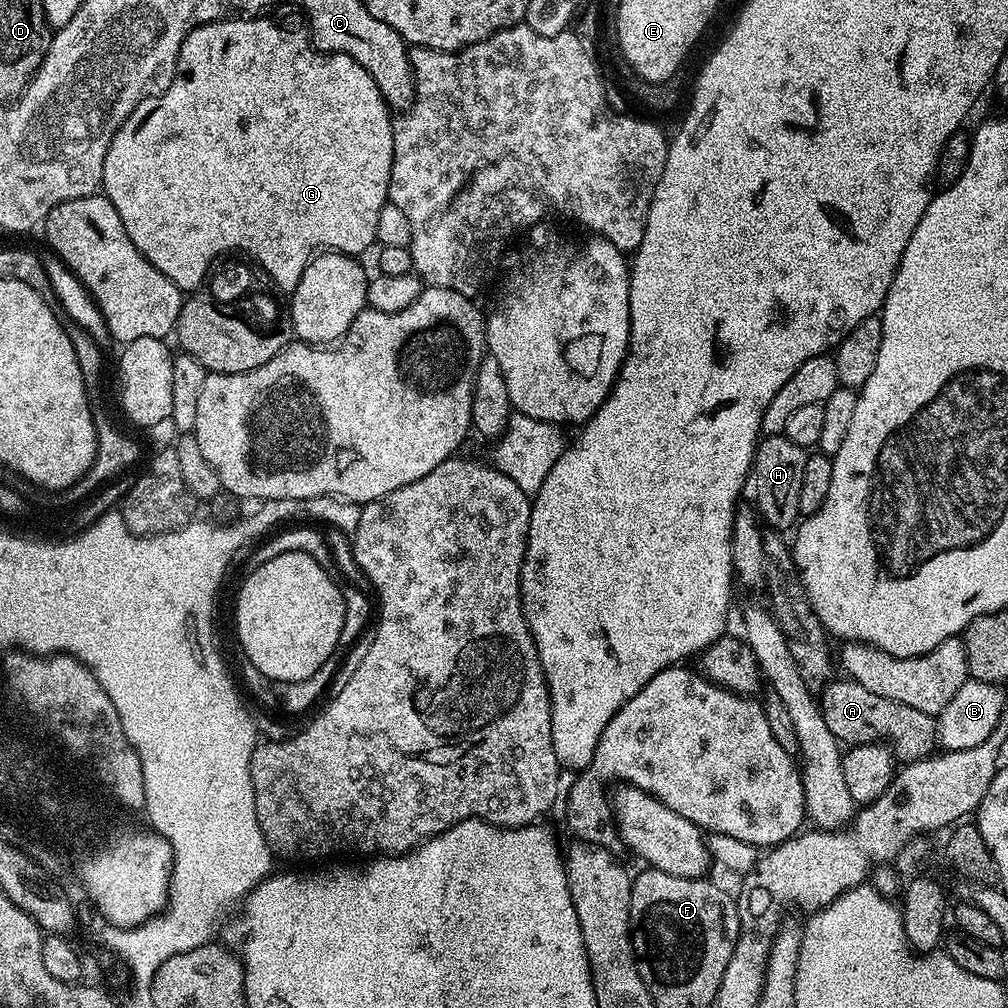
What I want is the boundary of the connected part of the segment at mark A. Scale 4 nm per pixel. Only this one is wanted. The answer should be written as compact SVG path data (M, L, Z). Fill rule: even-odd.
M836 678L825 684L818 696L822 718L826 726L830 726L830 734L834 734L841 745L883 742L891 747L900 762L924 760L933 755L932 744L937 743L933 717L927 716L922 710L914 710L914 706L902 706L902 702L882 698L882 694L870 694L866 686L854 679L843 679Z

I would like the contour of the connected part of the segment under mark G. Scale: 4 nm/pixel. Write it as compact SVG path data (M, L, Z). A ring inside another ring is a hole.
M268 14L240 18L244 20L221 18L190 30L182 42L174 78L159 97L160 105L141 124L136 118L126 121L114 134L110 150L106 150L103 195L107 196L114 210L118 210L118 218L122 218L126 234L130 234L130 242L134 242L140 253L154 267L162 270L162 274L166 274L166 278L170 278L170 282L174 282L181 293L191 294L204 281L214 261L233 250L247 254L262 265L281 293L291 294L298 286L298 278L302 278L302 270L321 250L359 257L360 252L377 243L378 214L382 212L382 206L389 203L393 113L374 78L370 78L370 74L366 74L366 70L362 70L354 58L341 52L320 52L314 48L305 21L297 16L288 16L285 20L271 20Z

